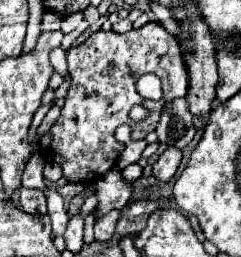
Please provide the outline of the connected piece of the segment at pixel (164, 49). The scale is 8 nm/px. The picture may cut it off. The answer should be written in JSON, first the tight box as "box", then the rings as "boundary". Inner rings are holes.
{"box":[39,23,189,183],"boundary":[[[147,23],[125,35],[97,31],[85,43],[67,51],[67,65],[71,89],[67,91],[61,117],[39,141],[45,155],[61,165],[67,183],[87,181],[91,175],[103,175],[115,165],[117,155],[123,151],[123,145],[115,141],[115,129],[129,119],[133,105],[145,105],[149,111],[145,121],[131,123],[131,137],[145,139],[147,133],[155,131],[163,105],[175,97],[185,97],[189,83],[177,39],[157,23]],[[143,73],[159,75],[163,83],[163,101],[141,99],[135,91],[135,83]]]}

